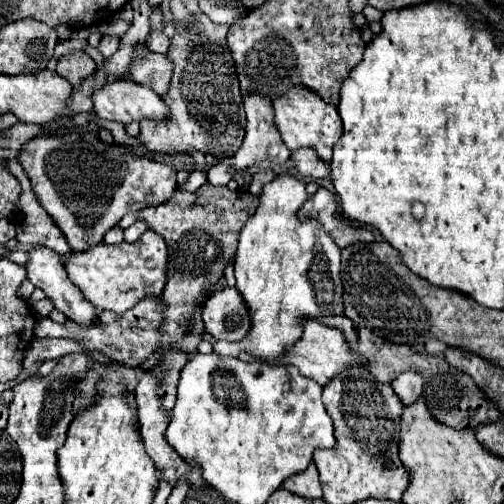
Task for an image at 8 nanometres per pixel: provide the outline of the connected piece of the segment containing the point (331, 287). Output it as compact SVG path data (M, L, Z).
M279 175L275 181L265 185L261 193L261 203L255 215L245 223L239 235L239 249L235 257L235 279L237 291L241 293L245 305L249 307L251 329L245 339L237 343L213 343L213 353L219 357L237 357L239 353L249 353L251 357L275 363L283 353L287 353L303 335L303 323L309 319L319 319L327 315L343 315L343 285L341 285L341 253L333 239L321 229L319 221L299 221L297 211L305 203L305 183L289 175Z

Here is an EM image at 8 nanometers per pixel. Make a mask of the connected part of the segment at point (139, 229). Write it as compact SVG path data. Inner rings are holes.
M135 221L131 227L125 229L125 241L129 241L129 243L137 241L145 231L147 231L147 225L143 221Z

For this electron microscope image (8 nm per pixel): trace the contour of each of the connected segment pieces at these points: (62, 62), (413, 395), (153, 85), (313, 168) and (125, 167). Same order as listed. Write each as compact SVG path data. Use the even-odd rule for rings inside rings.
M85 51L65 55L57 63L57 73L65 77L73 87L79 87L83 79L91 77L95 71L97 71L97 65Z
M409 371L401 373L391 383L393 391L397 393L397 397L401 399L403 405L411 405L411 403L415 403L421 397L421 385L423 385L421 377L417 377L417 373L409 373Z
M151 53L145 61L135 63L131 67L131 73L139 85L145 85L155 93L165 95L169 91L169 81L173 75L173 63L167 55Z
M313 149L293 151L287 165L297 169L303 179L323 179L329 175L329 165L321 163L319 157L313 153Z
M71 133L71 135L43 135L27 141L19 155L17 155L23 171L27 173L33 193L43 209L53 217L57 227L63 231L69 247L73 253L91 249L99 245L105 233L119 223L119 219L131 211L139 211L145 207L155 207L165 203L177 189L175 169L157 163L157 161L143 161L133 153L127 153L119 145L105 145L93 133Z

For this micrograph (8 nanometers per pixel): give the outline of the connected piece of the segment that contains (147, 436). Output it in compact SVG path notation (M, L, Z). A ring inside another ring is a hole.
M149 371L143 373L143 379L139 381L137 389L135 389L135 397L137 397L137 407L139 407L139 423L141 423L141 437L143 437L143 443L145 443L145 451L147 455L155 461L155 465L163 471L163 479L175 487L179 483L179 479L187 473L187 481L189 481L189 487L191 491L201 491L201 489L207 489L207 483L203 481L201 477L201 471L199 469L193 469L193 465L187 465L187 461L183 461L175 449L171 449L171 445L165 441L165 429L167 429L167 415L165 411L161 409L161 399L157 397L157 393L153 393L153 377Z

